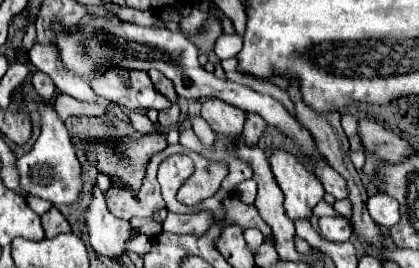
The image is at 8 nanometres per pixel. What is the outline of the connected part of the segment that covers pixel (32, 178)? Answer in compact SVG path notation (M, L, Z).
M36 72L32 76L32 86L34 86L34 90L38 94L38 112L40 112L42 132L40 132L40 138L34 144L34 148L26 156L18 158L18 162L16 162L18 170L20 170L22 188L26 190L26 194L44 198L44 200L52 202L54 206L72 204L72 202L76 202L76 198L80 196L80 190L82 190L80 162L76 160L68 130L66 130L64 122L60 120L56 108L52 106L52 96L54 96L56 86L50 80L50 76L44 74L44 72Z

